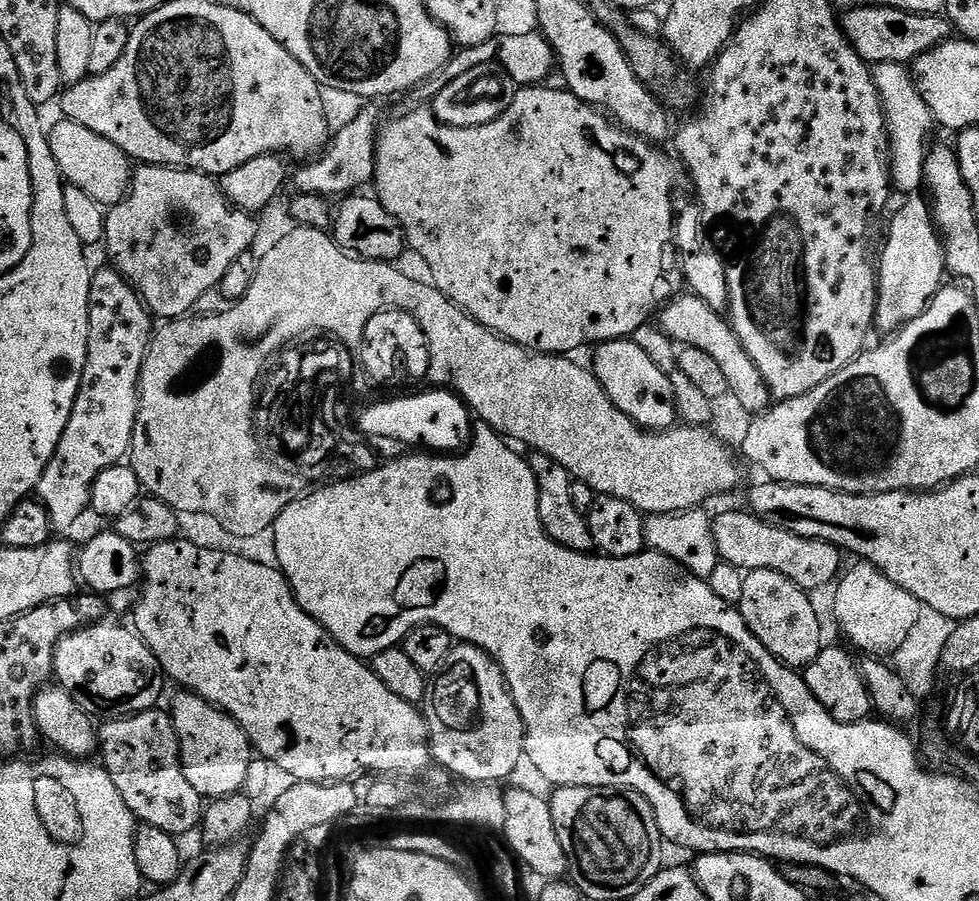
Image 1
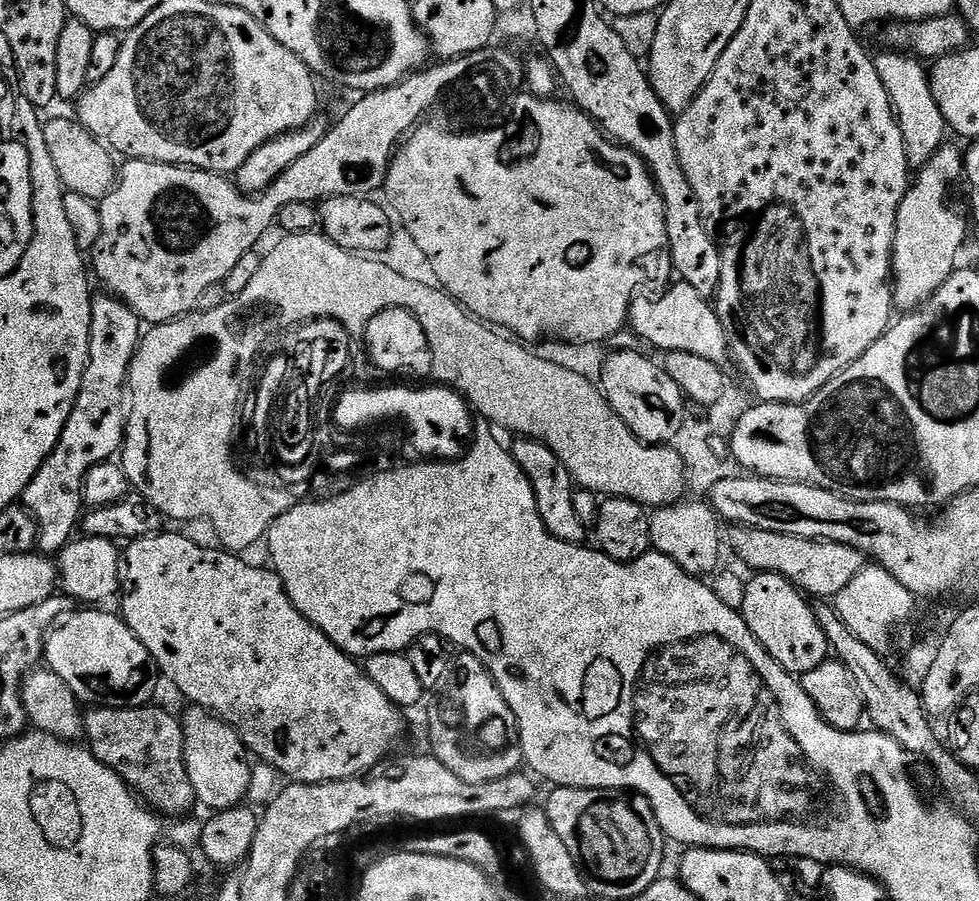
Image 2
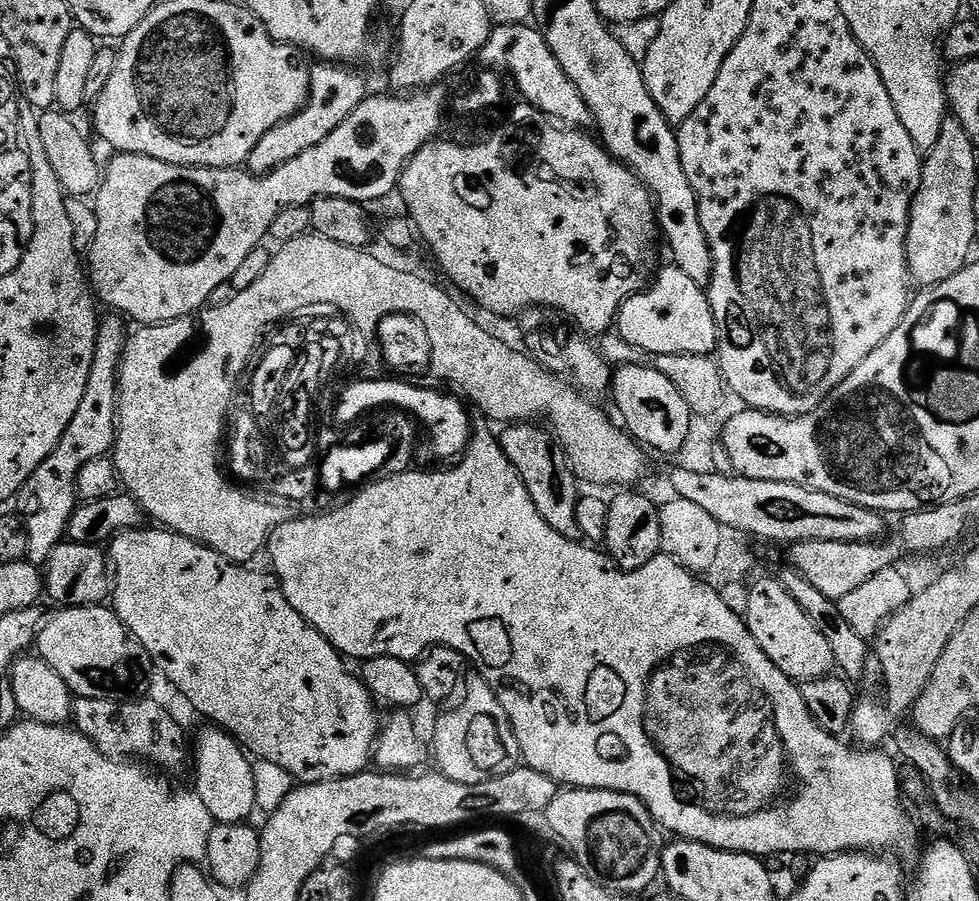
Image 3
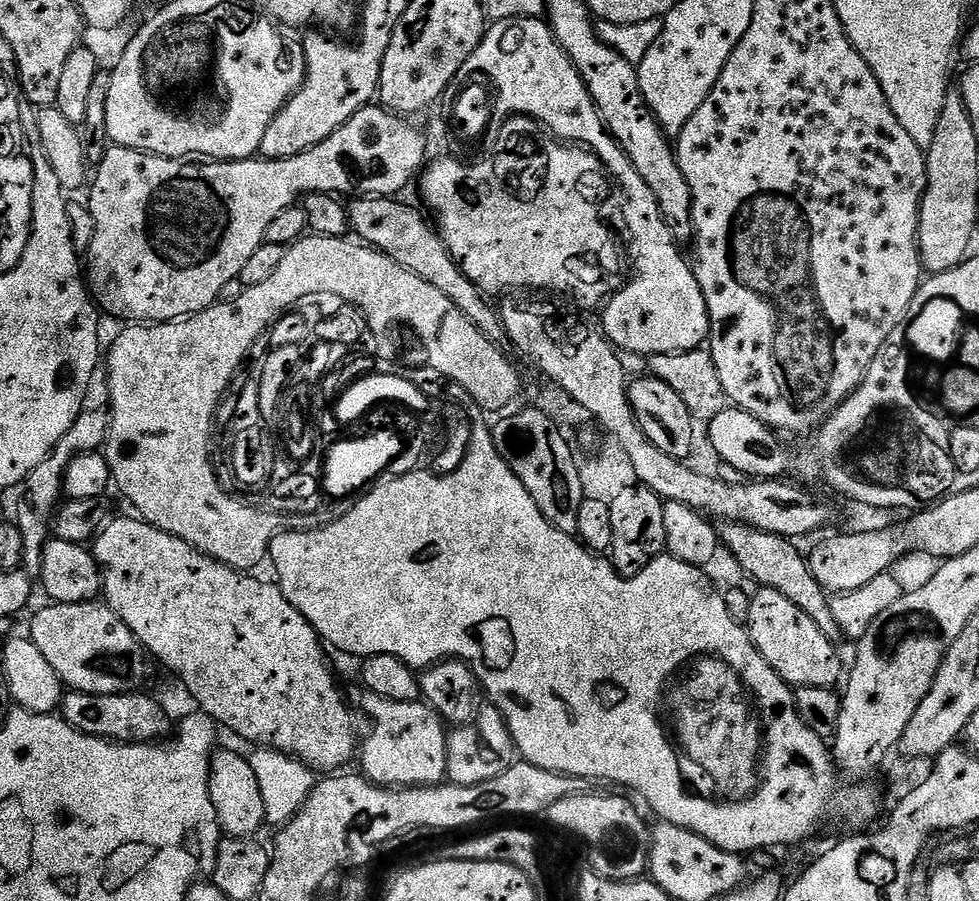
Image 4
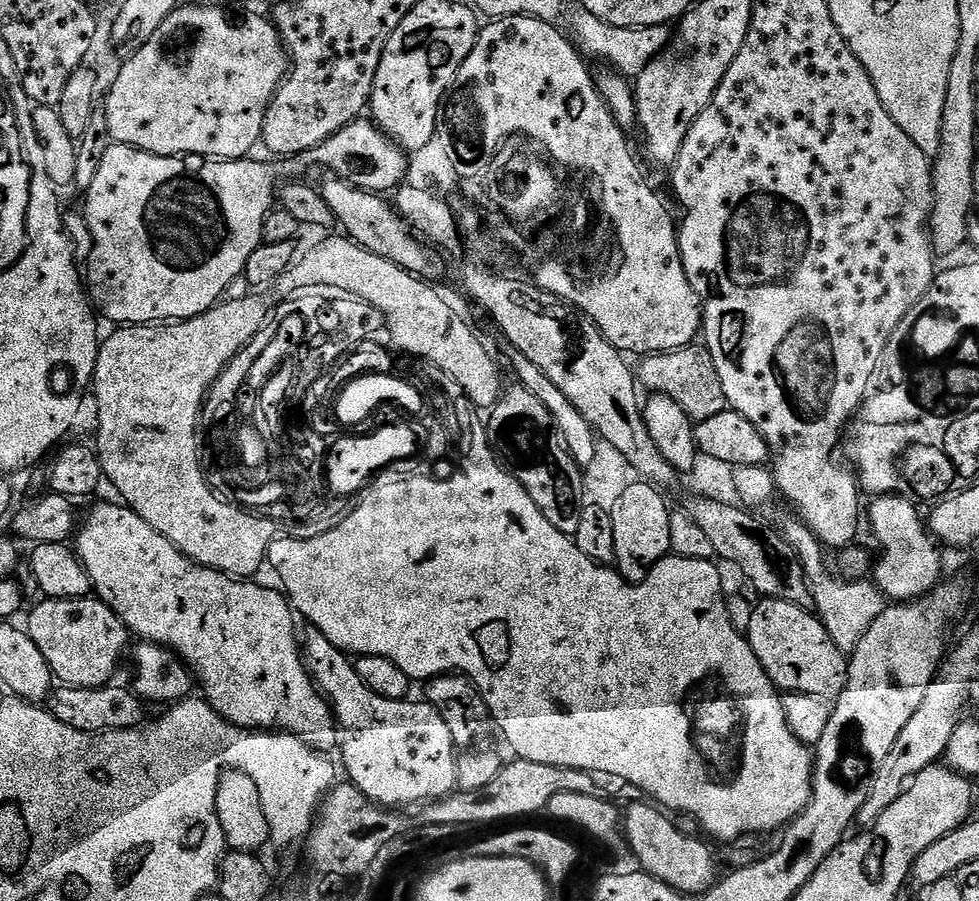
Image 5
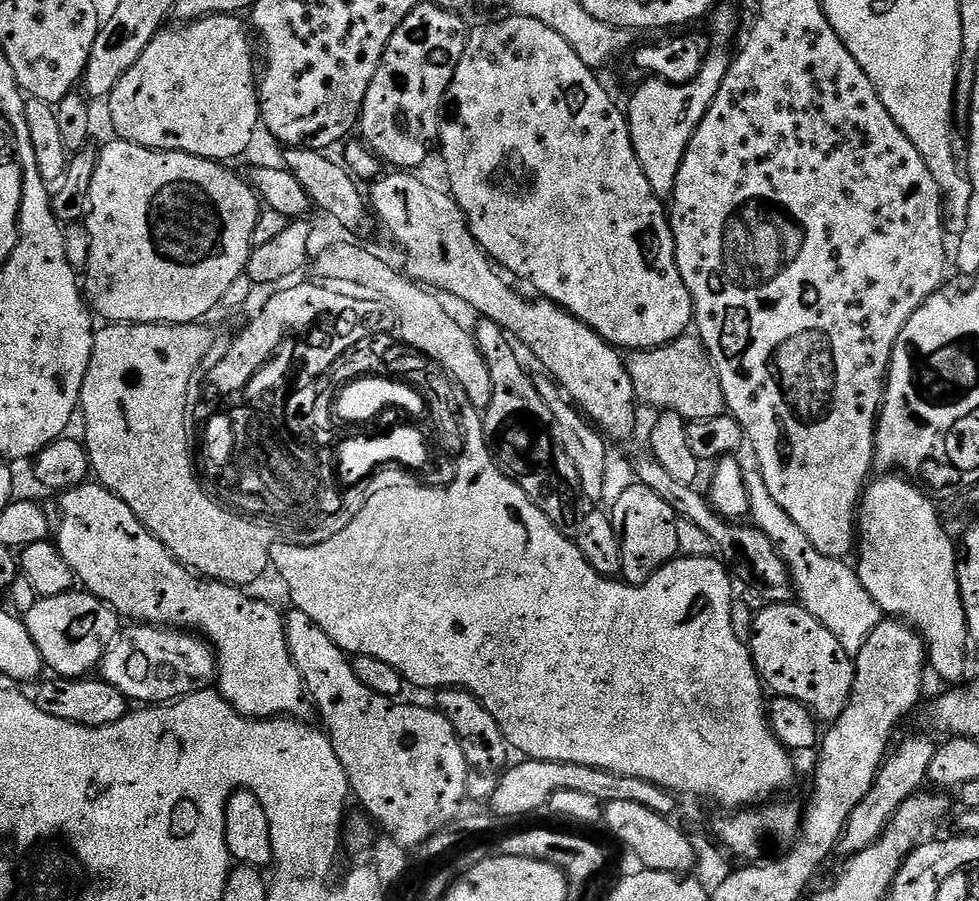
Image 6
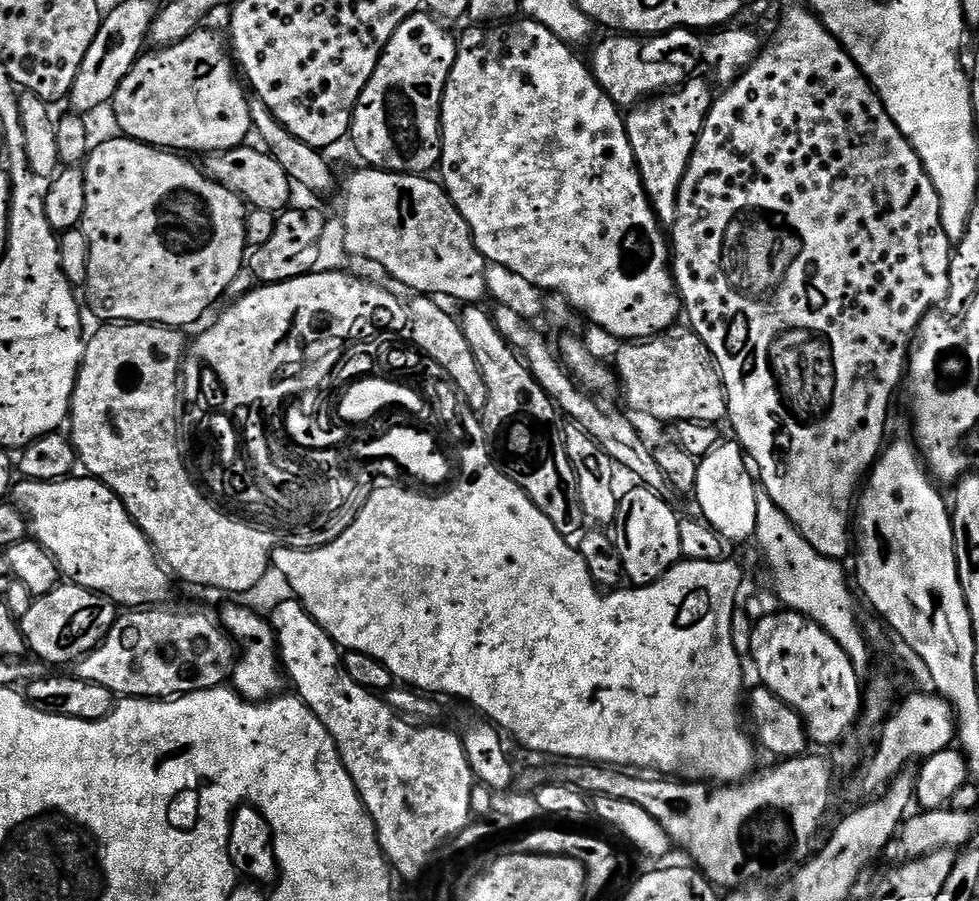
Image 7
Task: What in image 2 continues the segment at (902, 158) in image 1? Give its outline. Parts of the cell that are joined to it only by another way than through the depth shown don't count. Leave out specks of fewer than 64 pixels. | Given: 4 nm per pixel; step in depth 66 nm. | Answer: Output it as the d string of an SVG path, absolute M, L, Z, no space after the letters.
M891 50L881 53L881 56L875 57L878 78L882 78L882 86L886 86L896 121L900 123L908 163L913 169L919 170L946 143L946 125L942 110L938 110L938 102L934 102L934 94L930 90L929 69L917 57Z

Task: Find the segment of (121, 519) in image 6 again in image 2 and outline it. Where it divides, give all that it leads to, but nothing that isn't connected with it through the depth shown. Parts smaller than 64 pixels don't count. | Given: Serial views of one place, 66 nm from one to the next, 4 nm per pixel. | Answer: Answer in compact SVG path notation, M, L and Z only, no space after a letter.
M161 530L155 536L133 540L122 552L122 584L126 591L123 593L124 601L121 602L119 611L138 642L142 642L146 650L150 650L159 675L163 679L165 676L189 700L189 705L204 708L219 720L225 720L239 734L245 748L255 759L257 756L267 767L276 769L281 777L289 776L289 781L297 784L328 784L331 780L351 780L367 773L364 771L374 767L376 760L382 759L399 742L400 735L404 732L401 709L392 704L390 698L386 698L386 694L382 694L382 690L374 686L374 682L370 682L363 667L353 657L334 646L330 638L326 638L326 634L315 628L294 606L294 602L290 602L284 592L280 575L271 567L255 568L239 555L219 547L203 548L188 536L179 536L176 532L168 531Z

